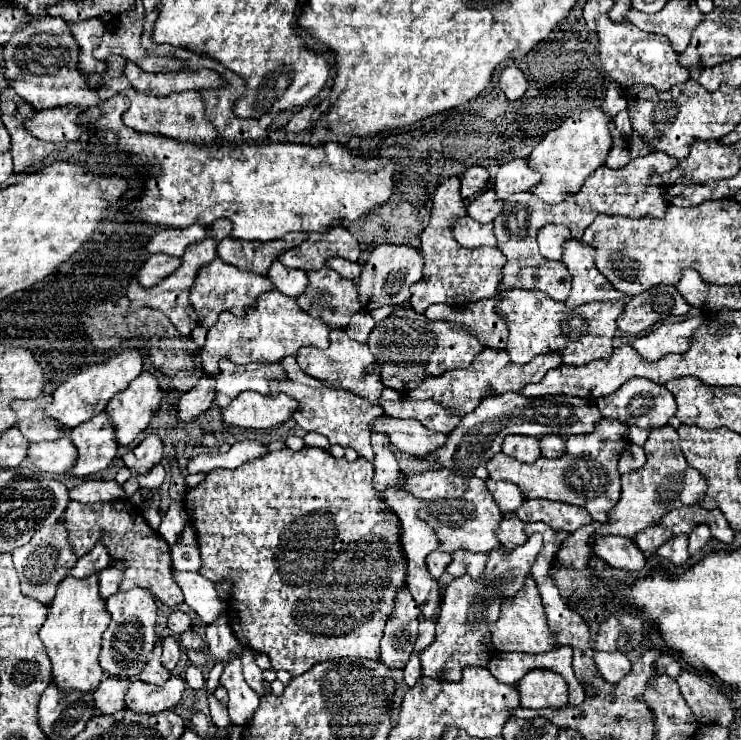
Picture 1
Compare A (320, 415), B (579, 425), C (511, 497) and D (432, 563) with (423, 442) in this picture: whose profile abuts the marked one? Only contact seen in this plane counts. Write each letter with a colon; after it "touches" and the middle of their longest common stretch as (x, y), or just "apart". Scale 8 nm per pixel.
A: touches (371, 421)
B: touches (435, 450)
C: apart
D: apart

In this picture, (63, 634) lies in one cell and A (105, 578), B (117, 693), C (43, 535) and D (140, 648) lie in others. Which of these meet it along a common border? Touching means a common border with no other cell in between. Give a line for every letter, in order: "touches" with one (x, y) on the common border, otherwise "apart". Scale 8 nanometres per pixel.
A: touches (98, 589)
B: touches (98, 685)
C: touches (56, 590)
D: touches (101, 638)

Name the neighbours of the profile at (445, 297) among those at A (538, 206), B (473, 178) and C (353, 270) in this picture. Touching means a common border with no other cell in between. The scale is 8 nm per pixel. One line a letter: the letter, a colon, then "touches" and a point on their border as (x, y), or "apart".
A: touches (501, 268)
B: touches (460, 188)
C: apart

